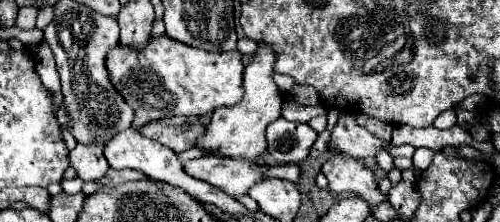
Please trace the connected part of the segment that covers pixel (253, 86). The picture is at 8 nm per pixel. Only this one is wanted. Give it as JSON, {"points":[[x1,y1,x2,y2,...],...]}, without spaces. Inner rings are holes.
{"points":[[260,43,252,57,252,63,244,69,242,101,230,107,218,107,214,111,206,137,198,141,202,149,212,151,216,155,232,157,232,159,258,159,264,153,264,149,268,147,266,127,278,117,282,117,282,97,278,93,278,85,272,79,274,63,276,63,276,51,272,49,272,45]]}

